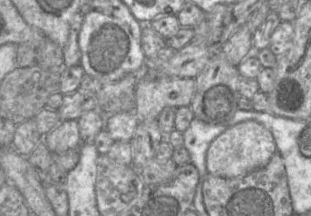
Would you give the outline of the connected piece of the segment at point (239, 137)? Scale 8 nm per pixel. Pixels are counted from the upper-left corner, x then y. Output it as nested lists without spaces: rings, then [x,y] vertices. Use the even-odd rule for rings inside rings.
[[[248,120],[229,127],[213,140],[207,151],[206,167],[208,173],[213,175],[240,177],[266,166],[276,152],[272,133],[262,124]]]

